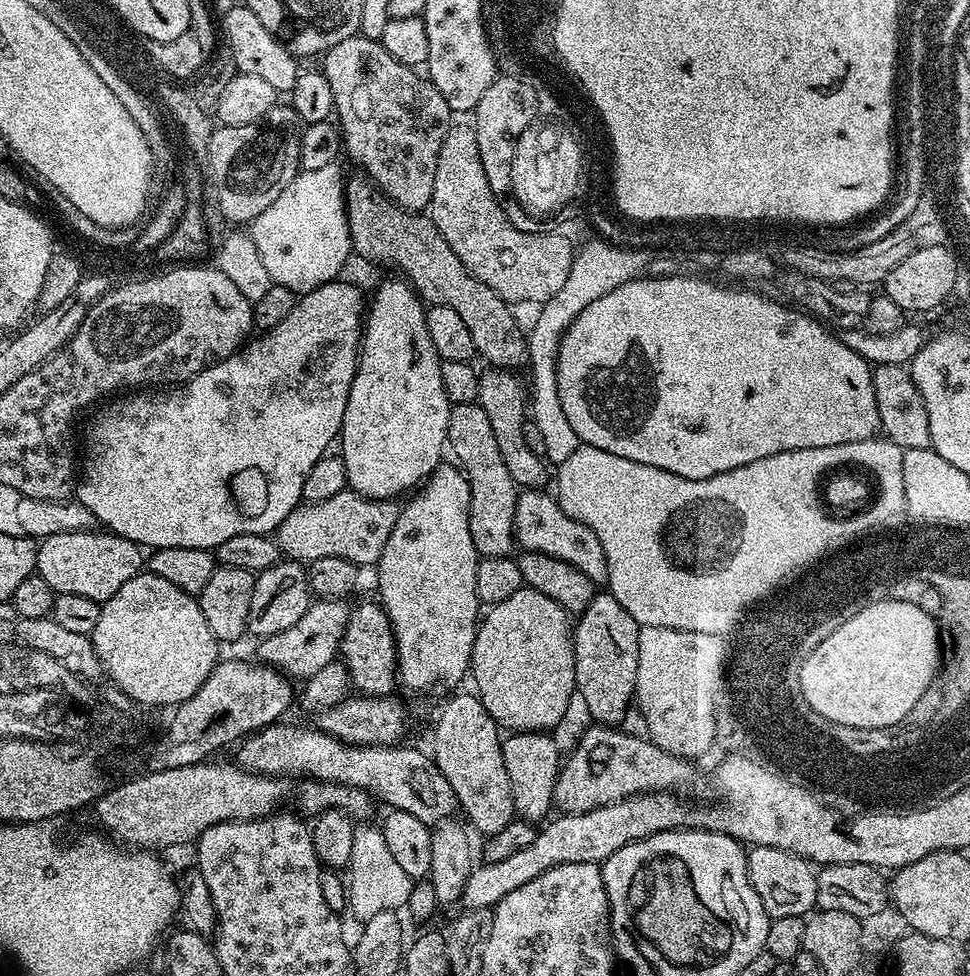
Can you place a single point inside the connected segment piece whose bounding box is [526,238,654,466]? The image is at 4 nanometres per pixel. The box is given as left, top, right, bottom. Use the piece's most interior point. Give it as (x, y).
(601, 265)

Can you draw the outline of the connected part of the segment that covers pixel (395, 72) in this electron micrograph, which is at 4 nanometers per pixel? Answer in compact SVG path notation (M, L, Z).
M357 34L323 53L322 71L334 94L342 148L359 171L400 208L424 210L434 194L438 150L454 123L446 98L411 64L398 62L379 40Z

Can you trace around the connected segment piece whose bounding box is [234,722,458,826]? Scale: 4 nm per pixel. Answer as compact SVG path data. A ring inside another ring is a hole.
M277 722L260 731L253 732L239 741L235 763L245 772L257 772L259 776L279 776L281 778L311 778L313 780L330 780L343 782L357 788L363 788L369 797L389 804L389 809L406 814L414 814L418 822L435 826L448 822L457 815L458 805L454 790L450 790L450 782L440 775L435 759L427 751L419 752L416 748L393 746L390 744L346 744L334 738L329 732L321 732L319 727L295 728L287 722Z

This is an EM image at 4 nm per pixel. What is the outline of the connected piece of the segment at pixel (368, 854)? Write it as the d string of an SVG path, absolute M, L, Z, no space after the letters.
M368 822L356 824L347 887L349 913L352 912L360 924L374 918L375 914L403 909L414 886L410 876L403 872L402 866L398 865L387 849L383 831L379 827L374 828L364 823Z

